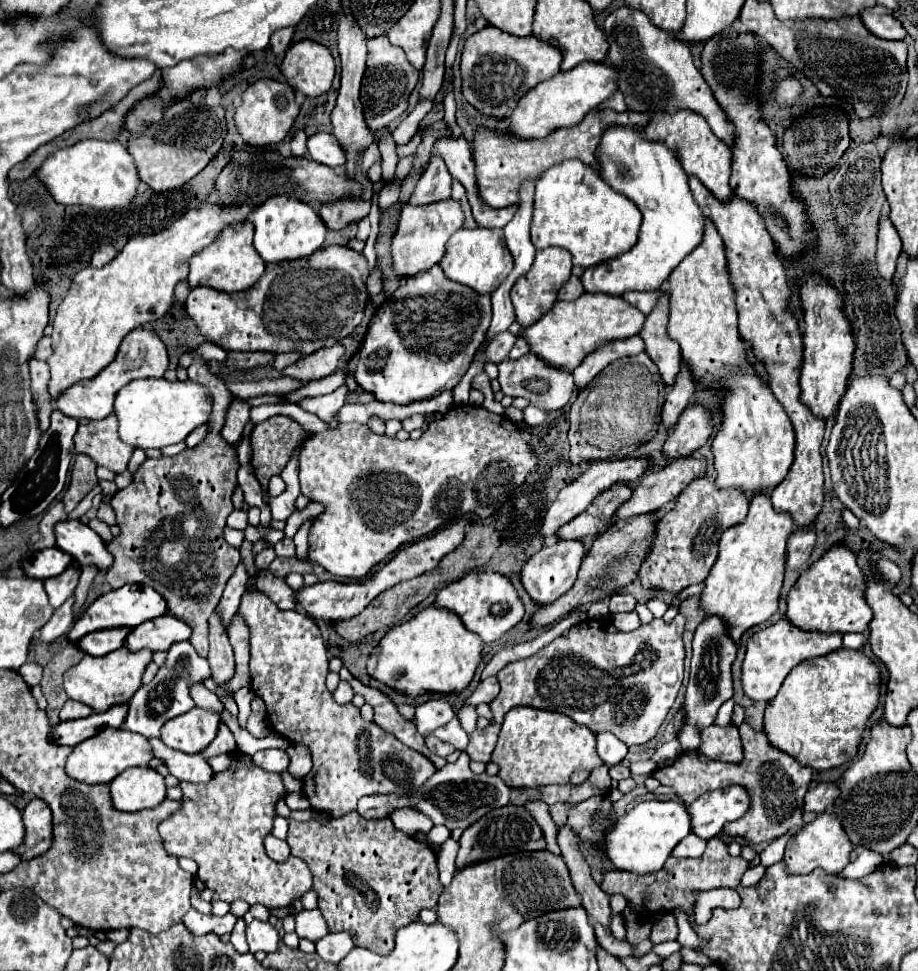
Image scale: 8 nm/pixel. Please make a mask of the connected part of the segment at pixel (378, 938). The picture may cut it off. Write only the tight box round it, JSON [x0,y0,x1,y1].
[287,811,441,955]

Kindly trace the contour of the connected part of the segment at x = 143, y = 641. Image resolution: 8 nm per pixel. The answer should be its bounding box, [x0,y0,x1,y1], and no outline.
[125,613,191,651]

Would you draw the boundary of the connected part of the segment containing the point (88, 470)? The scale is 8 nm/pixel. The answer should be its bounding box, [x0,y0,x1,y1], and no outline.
[63,455,99,513]

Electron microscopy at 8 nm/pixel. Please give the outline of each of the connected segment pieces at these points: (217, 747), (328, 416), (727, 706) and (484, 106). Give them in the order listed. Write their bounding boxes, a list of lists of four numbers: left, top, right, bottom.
[[201,721,235,761],[299,385,347,427],[715,699,735,727],[461,25,561,117]]

